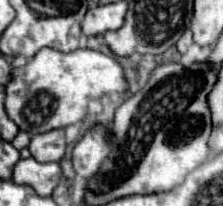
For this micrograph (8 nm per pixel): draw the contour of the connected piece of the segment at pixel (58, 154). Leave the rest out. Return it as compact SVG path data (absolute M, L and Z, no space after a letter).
M50 130L46 134L34 134L28 150L38 162L60 162L66 150L64 130Z

